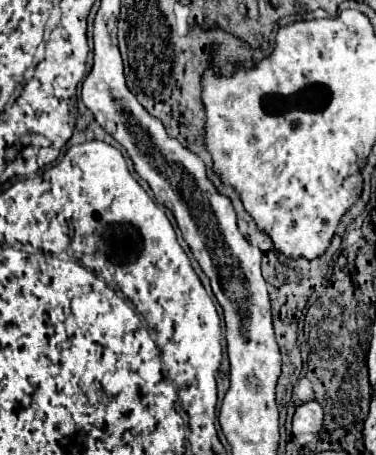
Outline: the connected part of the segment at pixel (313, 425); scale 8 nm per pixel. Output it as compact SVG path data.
M307 401L297 407L293 417L293 435L319 433L323 425L323 407L317 401Z

